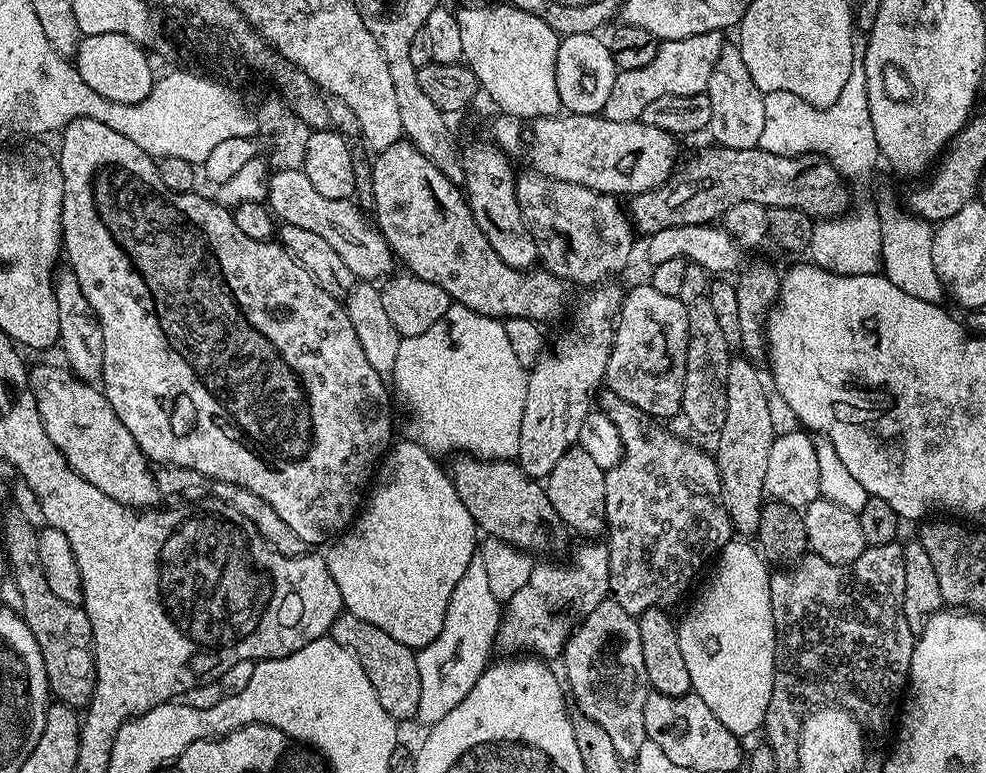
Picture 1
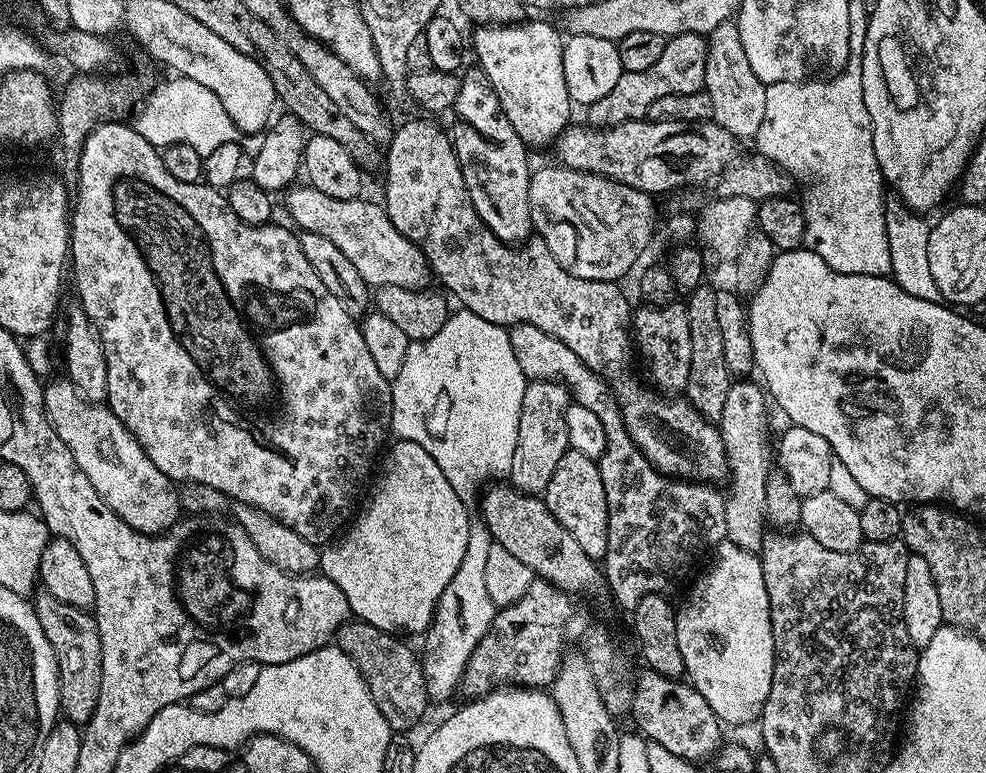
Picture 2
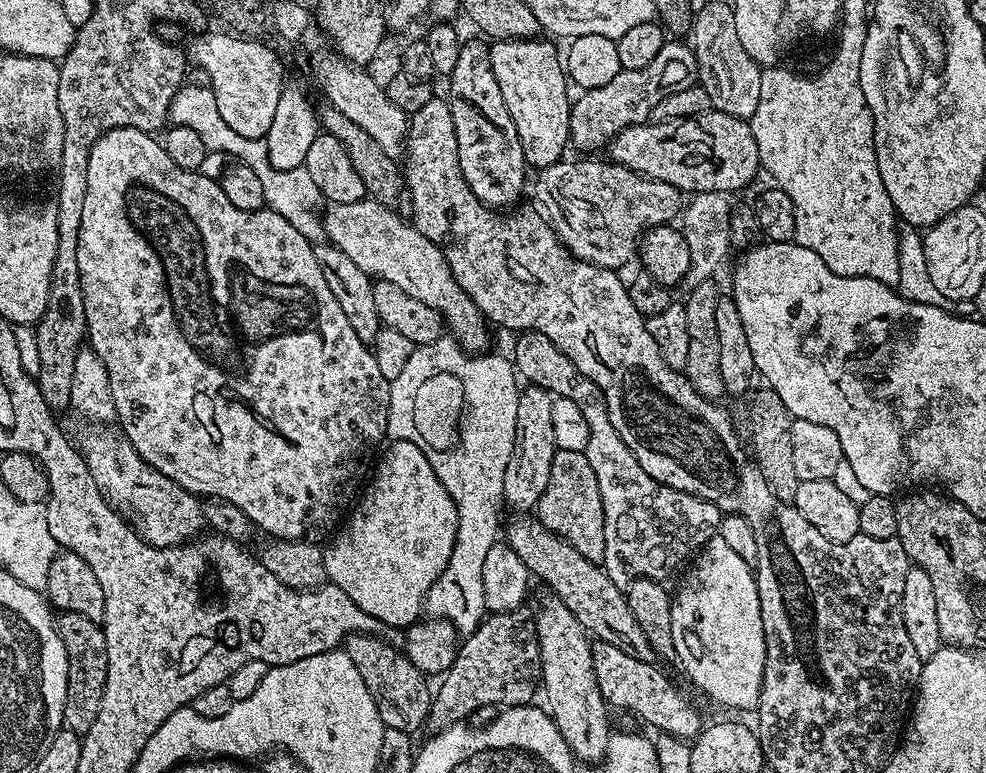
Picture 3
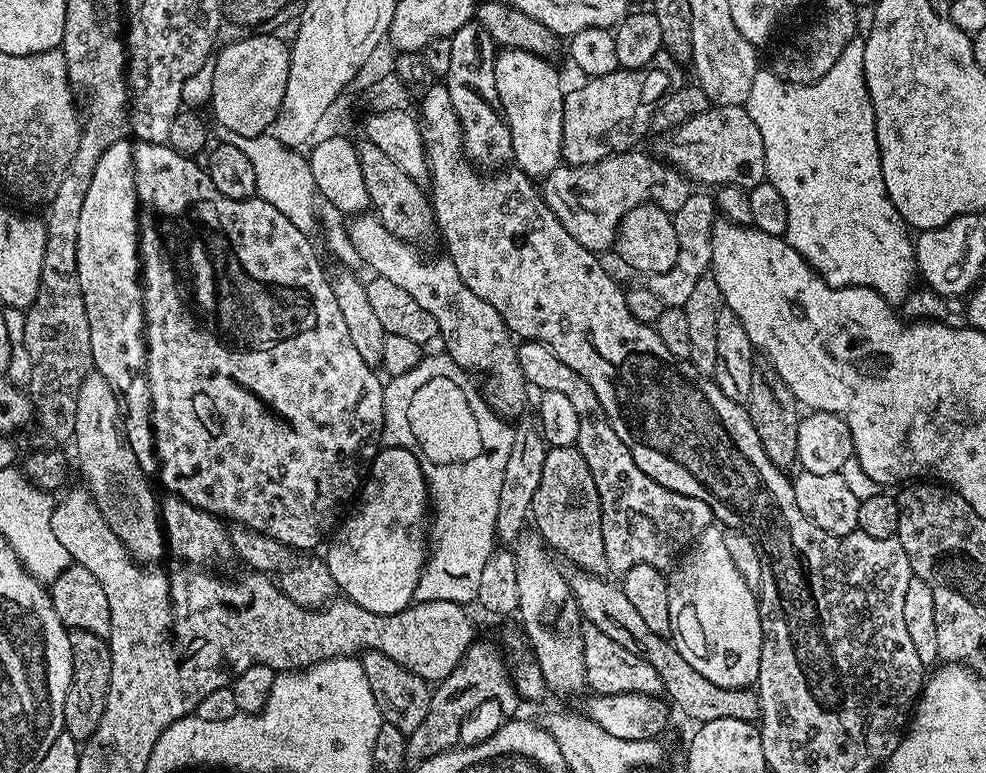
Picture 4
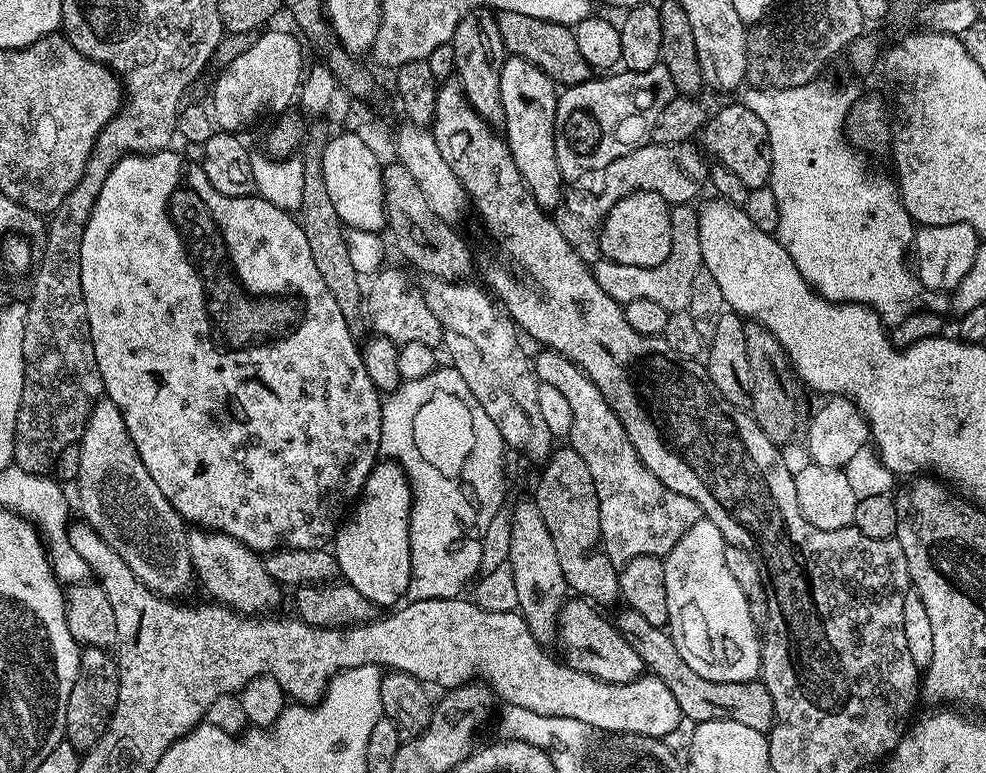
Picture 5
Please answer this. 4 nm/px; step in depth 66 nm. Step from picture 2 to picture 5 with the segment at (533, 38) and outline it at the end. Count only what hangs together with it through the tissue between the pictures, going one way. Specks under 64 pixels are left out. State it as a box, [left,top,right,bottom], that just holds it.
[500,55,562,210]

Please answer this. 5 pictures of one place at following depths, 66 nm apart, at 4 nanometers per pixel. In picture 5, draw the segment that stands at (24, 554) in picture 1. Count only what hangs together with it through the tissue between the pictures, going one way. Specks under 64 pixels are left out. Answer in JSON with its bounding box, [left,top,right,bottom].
[64,647,120,754]

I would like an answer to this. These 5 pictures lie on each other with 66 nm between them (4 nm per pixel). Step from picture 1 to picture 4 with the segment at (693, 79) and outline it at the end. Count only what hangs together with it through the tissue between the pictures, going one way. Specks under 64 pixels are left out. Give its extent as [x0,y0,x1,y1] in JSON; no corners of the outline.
[562,50,686,164]

